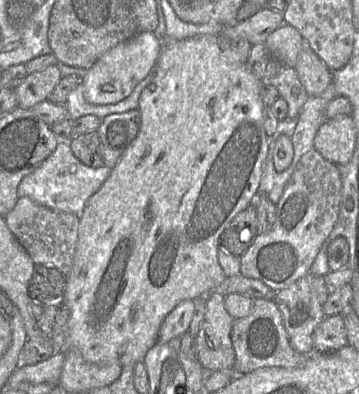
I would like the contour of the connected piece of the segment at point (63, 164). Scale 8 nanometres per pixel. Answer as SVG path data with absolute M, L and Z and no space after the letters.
M59 140L54 152L18 186L19 197L29 197L46 207L70 212L79 217L89 198L110 176L112 169L106 166L93 168L83 164L72 152L70 140Z

